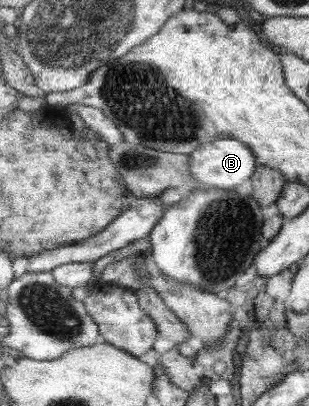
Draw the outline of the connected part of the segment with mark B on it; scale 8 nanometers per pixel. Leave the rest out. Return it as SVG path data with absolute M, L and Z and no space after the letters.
M235 138L215 139L213 143L200 145L192 154L192 175L205 188L220 188L235 190L240 184L252 178L256 172L256 155L251 147Z

